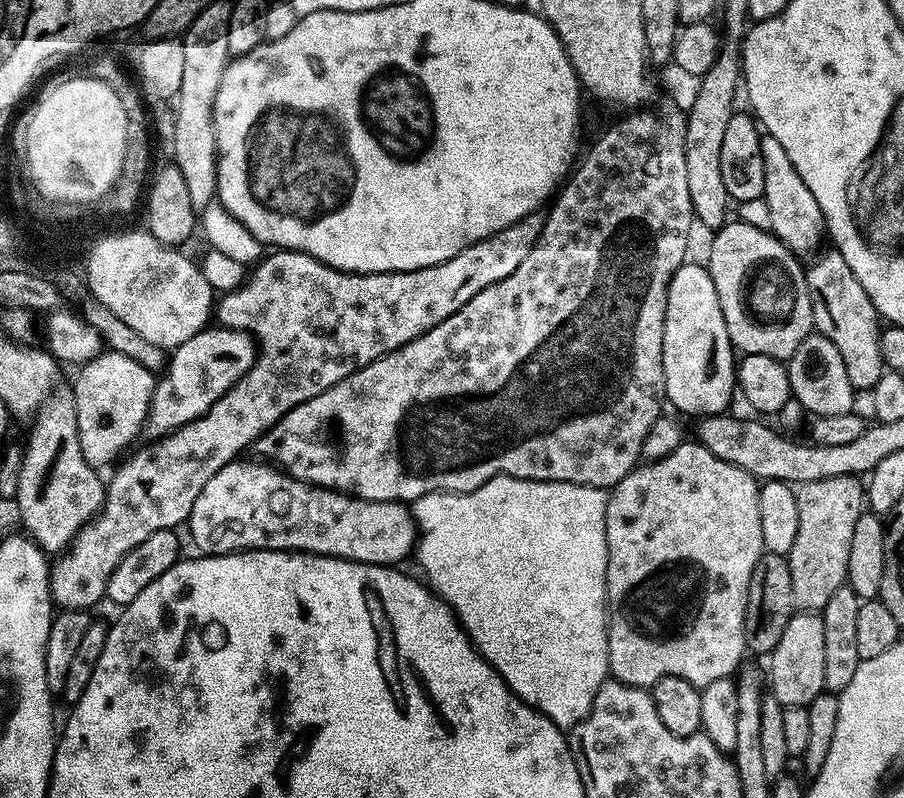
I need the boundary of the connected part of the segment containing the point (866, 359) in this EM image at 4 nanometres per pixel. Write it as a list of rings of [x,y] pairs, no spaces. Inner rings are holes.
[[[835,250],[823,252],[815,257],[817,260],[812,265],[807,265],[804,273],[815,331],[830,338],[838,354],[842,354],[842,363],[846,366],[846,375],[850,377],[853,389],[871,390],[886,371],[880,349],[881,317],[866,290],[862,290],[862,282],[858,282],[850,266],[846,266],[846,258]]]

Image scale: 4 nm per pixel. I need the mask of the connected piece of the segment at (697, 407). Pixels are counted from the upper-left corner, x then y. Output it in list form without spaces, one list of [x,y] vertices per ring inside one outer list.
[[[686,262],[676,271],[674,278],[670,278],[670,286],[666,294],[666,318],[662,330],[662,370],[667,403],[673,404],[677,408],[673,409],[685,417],[703,418],[727,413],[732,395],[735,397],[738,392],[737,367],[738,356],[730,342],[730,334],[726,330],[726,318],[718,302],[718,290],[714,290],[714,278],[710,278],[707,267],[703,263]]]

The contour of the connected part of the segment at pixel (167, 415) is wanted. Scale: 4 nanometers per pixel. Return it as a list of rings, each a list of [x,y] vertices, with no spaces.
[[[223,326],[203,328],[194,334],[194,338],[186,338],[182,346],[171,349],[166,367],[156,382],[143,435],[148,436],[149,441],[160,440],[183,424],[194,422],[206,414],[206,410],[210,410],[226,390],[233,388],[250,371],[257,351],[258,345],[250,333]]]

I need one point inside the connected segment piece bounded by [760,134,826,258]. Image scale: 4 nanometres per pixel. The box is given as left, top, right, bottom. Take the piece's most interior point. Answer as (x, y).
(795, 218)

